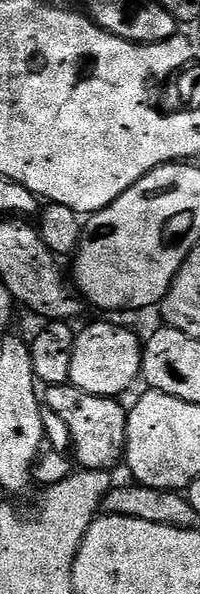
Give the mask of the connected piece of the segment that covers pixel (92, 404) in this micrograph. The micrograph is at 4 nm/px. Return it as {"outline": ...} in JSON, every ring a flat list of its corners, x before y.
{"outline":[[69,383,65,385,47,385,44,389,45,408,51,409,68,426,68,435,72,446,72,457,79,461,82,469,113,470,113,465,123,460,126,452,126,415,127,406,113,397,97,397,88,391,80,391]]}

